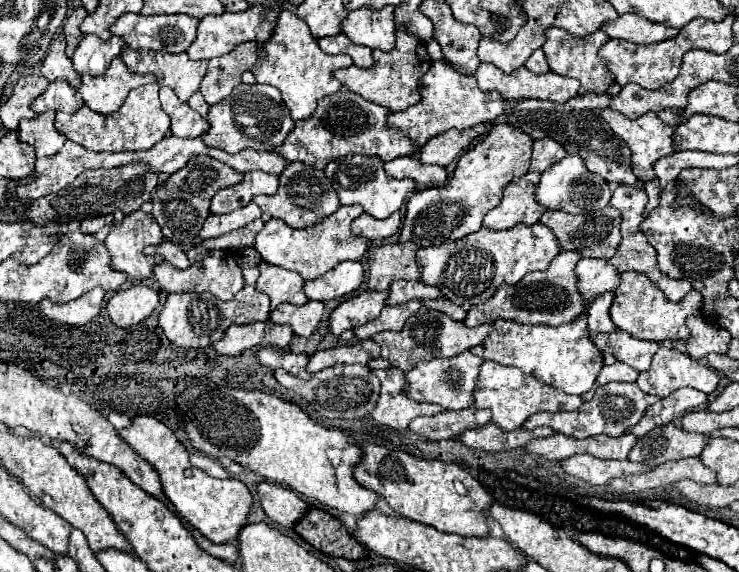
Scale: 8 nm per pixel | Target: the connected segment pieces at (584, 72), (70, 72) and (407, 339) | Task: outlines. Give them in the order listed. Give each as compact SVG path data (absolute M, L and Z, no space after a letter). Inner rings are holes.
M548 28L546 30L546 42L542 46L544 54L546 54L546 62L550 64L550 70L560 74L560 76L570 76L570 78L576 78L580 82L580 90L578 90L578 96L584 96L588 92L594 92L594 94L604 94L608 90L608 86L614 82L614 76L612 72L602 64L602 60L598 58L598 50L602 44L606 44L610 38L598 30L590 36L584 36L584 38L574 38L570 36L568 32L560 30L560 28Z
M60 38L52 40L48 54L40 62L40 72L48 82L54 82L54 80L62 78L68 84L72 84L74 88L80 88L80 76L74 72L72 60L66 56L64 50L66 50L64 40L60 40Z
M422 308L420 312L414 314L414 318L410 318L406 322L402 332L388 332L386 330L382 334L376 334L374 340L382 346L382 358L390 360L392 366L408 372L418 362L424 362L424 360L458 356L458 354L482 344L484 338L490 332L492 332L492 324L484 324L484 326L478 326L478 328L466 328L462 322L454 322L442 312L434 312L434 310Z

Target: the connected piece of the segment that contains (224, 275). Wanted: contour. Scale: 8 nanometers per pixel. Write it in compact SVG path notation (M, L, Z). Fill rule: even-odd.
M194 246L188 250L188 260L190 260L190 268L186 268L186 270L178 270L170 262L162 262L162 264L154 266L154 276L162 290L166 290L168 294L210 292L210 294L218 296L220 300L232 300L244 288L244 276L242 276L242 270L240 270L232 250L206 250L202 246Z

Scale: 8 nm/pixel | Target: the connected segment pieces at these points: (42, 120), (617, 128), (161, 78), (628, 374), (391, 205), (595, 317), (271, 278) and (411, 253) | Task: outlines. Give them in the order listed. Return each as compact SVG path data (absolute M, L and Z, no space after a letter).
M44 112L34 120L20 122L20 140L36 150L36 158L44 158L60 152L66 136L54 128L54 112Z
M604 108L602 112L602 118L608 122L608 126L612 128L612 132L616 136L620 136L632 150L632 168L634 168L634 174L642 180L642 186L644 186L644 192L648 194L648 204L646 204L646 214L650 214L658 204L660 204L660 194L662 194L662 188L660 188L660 182L658 182L658 176L654 172L654 164L656 160L668 156L674 152L674 146L672 146L672 134L676 130L676 126L670 126L670 124L664 124L656 112L648 112L636 120L630 120L610 108Z
M126 46L120 58L124 60L130 72L154 74L158 84L172 88L180 102L188 102L188 98L200 88L200 82L208 72L208 60L192 62L186 52L146 52L132 50Z
M616 362L616 364L612 364L612 366L604 366L604 368L600 370L594 386L592 386L588 392L584 392L582 398L584 398L584 400L590 400L590 398L594 396L594 390L596 390L598 386L608 384L608 382L636 382L636 378L638 378L638 372L636 372L634 368L622 364L622 362Z
M344 156L342 160L332 160L326 168L324 168L332 188L338 192L340 204L360 204L364 208L366 214L374 216L374 218L388 218L392 212L400 210L400 206L406 200L408 192L416 190L416 182L414 180L394 180L390 176L386 176L382 160L378 160L376 156Z
M604 292L590 302L588 308L588 328L590 332L614 332L616 326L610 320L610 306L614 300L614 292Z
M268 262L260 264L260 278L258 278L258 290L266 292L272 300L272 310L278 308L282 302L290 302L296 306L302 306L308 302L304 294L304 278L298 276L292 270L270 266Z
M400 242L400 244L382 244L368 250L368 264L370 264L370 280L368 290L386 290L394 280L420 280L420 268L416 264L416 250L420 246L414 242Z

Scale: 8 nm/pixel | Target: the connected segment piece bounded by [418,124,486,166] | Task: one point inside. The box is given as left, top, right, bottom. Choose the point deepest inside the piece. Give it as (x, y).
(442, 149)

